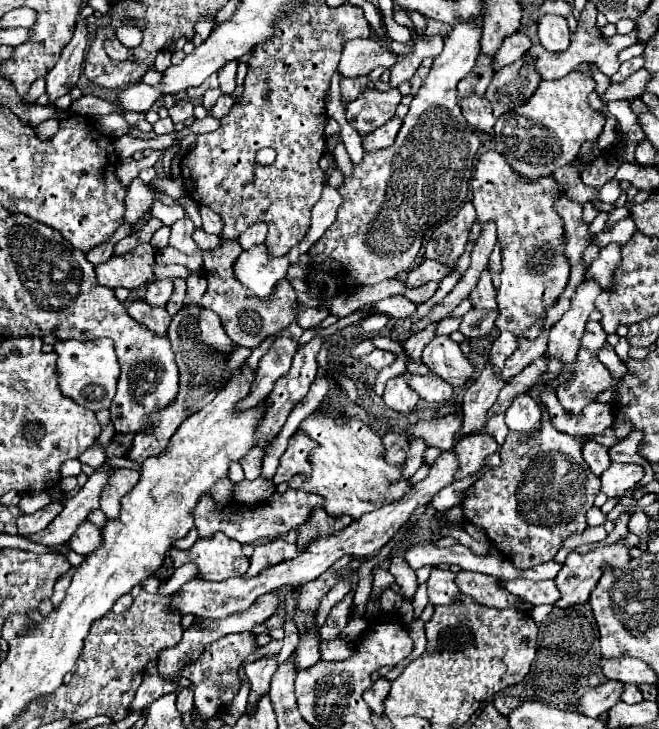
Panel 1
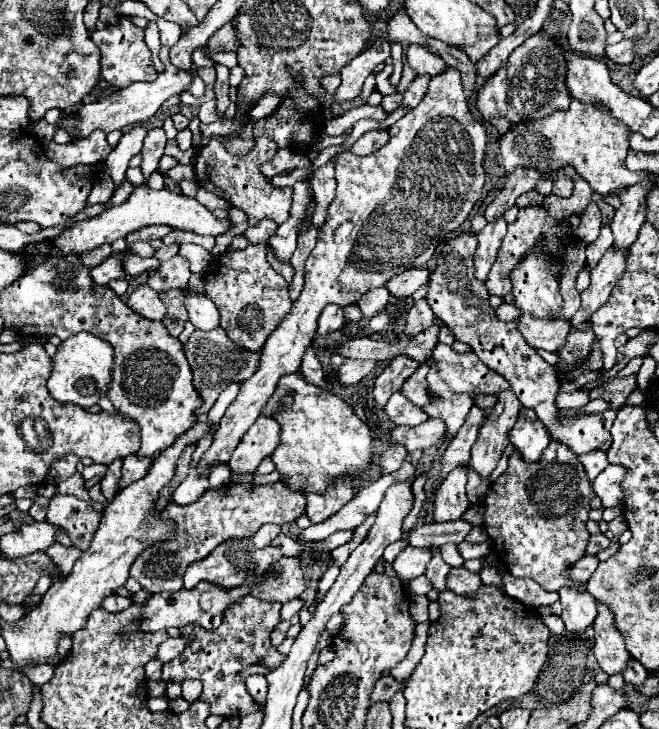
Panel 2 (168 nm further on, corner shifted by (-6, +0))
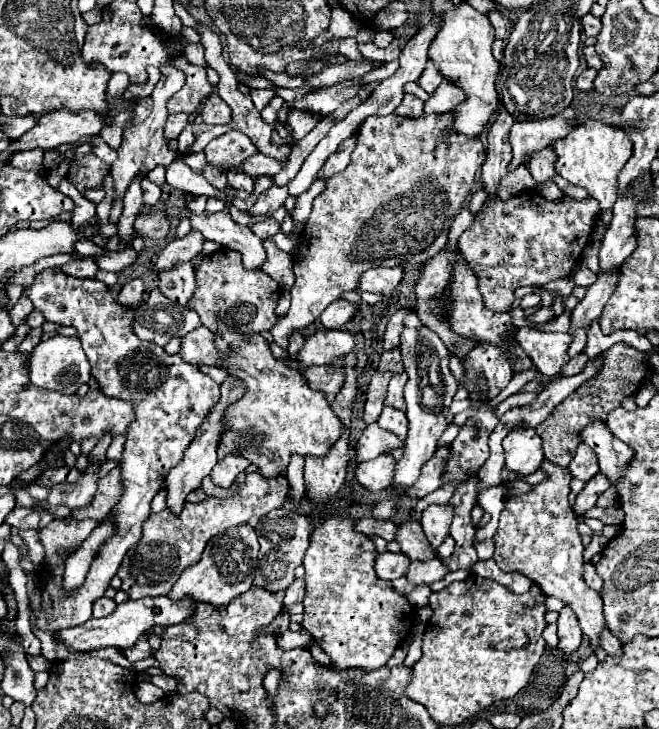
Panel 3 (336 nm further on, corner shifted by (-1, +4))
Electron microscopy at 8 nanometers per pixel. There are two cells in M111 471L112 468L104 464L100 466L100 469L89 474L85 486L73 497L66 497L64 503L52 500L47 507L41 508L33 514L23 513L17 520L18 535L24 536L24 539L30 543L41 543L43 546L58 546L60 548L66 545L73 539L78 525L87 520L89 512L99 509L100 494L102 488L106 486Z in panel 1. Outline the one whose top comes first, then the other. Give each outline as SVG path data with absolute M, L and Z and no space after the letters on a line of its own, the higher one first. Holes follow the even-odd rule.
M102 465L88 475L85 486L76 492L73 497L66 497L62 512L44 528L42 532L26 535L24 539L30 543L41 543L43 546L66 545L77 530L78 525L87 520L89 512L99 509L98 501L102 488L106 486L112 468Z
M52 500L47 507L41 508L33 514L23 513L17 520L18 535L26 536L42 532L62 512L63 508L64 503Z

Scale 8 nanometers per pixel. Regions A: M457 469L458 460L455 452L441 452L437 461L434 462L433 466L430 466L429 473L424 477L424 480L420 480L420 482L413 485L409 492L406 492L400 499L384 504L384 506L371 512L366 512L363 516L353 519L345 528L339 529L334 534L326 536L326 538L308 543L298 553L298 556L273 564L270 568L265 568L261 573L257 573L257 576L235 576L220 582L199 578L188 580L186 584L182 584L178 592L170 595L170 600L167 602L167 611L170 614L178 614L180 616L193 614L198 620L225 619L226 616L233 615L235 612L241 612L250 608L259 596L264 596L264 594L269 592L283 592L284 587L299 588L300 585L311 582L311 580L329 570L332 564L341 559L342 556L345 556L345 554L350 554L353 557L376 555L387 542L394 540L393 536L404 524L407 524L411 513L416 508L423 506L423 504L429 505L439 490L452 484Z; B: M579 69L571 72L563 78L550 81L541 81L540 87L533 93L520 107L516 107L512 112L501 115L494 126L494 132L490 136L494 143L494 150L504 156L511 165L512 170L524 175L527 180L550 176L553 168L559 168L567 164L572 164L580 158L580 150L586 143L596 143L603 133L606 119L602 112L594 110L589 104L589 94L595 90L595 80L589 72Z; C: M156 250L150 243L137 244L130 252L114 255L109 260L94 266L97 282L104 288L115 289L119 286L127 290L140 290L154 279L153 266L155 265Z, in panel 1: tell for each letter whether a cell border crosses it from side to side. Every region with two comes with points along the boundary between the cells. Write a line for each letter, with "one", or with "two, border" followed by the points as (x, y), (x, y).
A: one
B: one
C: one

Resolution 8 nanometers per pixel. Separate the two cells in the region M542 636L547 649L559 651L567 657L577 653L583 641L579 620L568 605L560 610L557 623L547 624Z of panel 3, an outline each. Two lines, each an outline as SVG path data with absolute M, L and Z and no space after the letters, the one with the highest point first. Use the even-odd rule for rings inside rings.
M565 605L559 612L557 620L557 651L567 657L571 657L579 651L582 644L582 629L580 629L579 620L570 606Z
M557 623L547 624L542 636L547 649L557 651L557 644L559 641L557 636Z

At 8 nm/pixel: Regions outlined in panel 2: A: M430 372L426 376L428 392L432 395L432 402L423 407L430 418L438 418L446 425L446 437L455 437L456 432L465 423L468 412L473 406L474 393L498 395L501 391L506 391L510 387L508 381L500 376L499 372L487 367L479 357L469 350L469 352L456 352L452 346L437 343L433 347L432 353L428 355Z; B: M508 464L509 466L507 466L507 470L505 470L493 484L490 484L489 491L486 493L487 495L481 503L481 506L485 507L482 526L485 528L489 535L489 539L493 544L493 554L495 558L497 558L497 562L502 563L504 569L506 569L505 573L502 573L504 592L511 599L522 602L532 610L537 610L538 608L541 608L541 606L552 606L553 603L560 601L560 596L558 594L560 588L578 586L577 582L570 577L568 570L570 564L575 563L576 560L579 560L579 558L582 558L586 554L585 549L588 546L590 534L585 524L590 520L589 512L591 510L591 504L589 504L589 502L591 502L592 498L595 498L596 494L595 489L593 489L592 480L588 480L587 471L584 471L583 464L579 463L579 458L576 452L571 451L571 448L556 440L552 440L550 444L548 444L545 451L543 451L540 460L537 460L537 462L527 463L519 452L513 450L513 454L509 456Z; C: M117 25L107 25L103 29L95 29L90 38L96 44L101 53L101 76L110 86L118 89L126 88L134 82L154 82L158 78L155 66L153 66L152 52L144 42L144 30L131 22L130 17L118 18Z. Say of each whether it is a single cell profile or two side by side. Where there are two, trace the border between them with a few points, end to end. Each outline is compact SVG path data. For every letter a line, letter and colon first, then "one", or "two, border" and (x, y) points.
A: two, border (431, 354), (439, 378), (453, 391), (472, 396)
B: two, border (506, 571), (509, 571), (516, 577), (529, 577), (544, 589), (557, 592)
C: one

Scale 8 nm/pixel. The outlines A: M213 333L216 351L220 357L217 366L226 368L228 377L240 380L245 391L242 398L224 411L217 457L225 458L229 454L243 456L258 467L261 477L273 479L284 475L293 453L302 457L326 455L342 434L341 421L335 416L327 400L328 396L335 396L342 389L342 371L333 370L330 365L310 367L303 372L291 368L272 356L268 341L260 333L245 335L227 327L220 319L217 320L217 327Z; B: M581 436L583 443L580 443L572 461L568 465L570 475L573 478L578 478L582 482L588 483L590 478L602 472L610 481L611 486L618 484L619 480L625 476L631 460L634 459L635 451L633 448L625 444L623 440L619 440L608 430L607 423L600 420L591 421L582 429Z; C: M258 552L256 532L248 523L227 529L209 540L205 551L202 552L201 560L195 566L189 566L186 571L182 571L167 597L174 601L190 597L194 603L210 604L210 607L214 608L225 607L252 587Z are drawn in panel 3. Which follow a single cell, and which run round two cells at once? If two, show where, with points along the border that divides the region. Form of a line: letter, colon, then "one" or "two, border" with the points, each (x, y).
A: two, border (302, 372), (305, 381), (315, 391), (321, 391), (327, 396)
B: two, border (583, 443), (586, 443), (593, 450), (600, 471)
C: one

